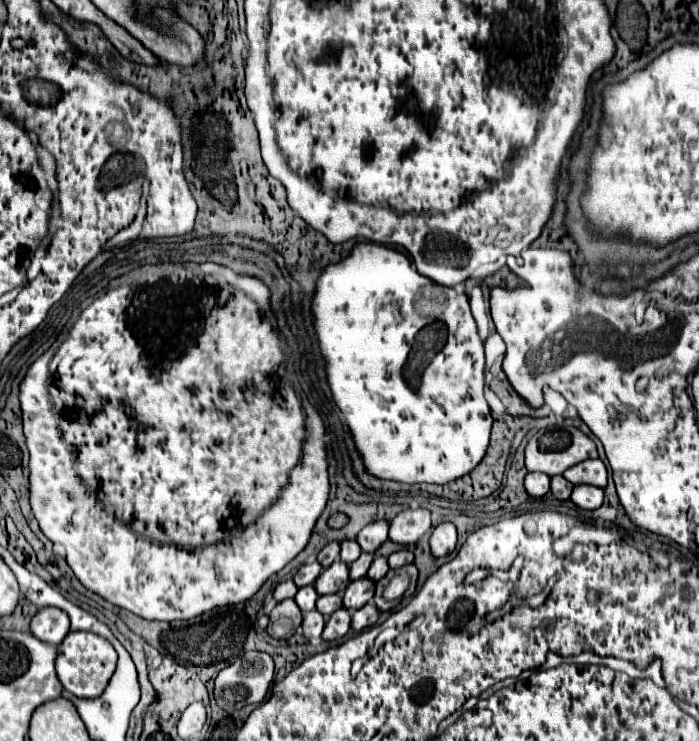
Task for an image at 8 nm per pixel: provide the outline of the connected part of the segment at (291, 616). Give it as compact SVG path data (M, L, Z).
M282 600L270 612L268 634L272 638L290 638L296 628L302 624L302 612L294 600Z

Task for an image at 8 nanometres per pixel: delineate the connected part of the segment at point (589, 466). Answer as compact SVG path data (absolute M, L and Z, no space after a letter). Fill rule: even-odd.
M600 458L580 462L578 466L570 466L570 470L564 472L564 478L572 484L592 484L606 488L606 466Z

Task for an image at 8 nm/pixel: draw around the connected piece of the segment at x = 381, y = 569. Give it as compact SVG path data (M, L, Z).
M380 556L380 558L376 558L374 562L372 562L372 566L370 566L370 570L368 570L368 578L372 578L374 582L378 582L380 578L384 578L384 574L388 572L388 558L384 558L384 556Z

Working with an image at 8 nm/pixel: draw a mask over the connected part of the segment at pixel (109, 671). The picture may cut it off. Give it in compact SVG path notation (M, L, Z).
M70 632L58 646L56 672L62 686L78 698L98 698L116 670L116 650L102 636L92 632Z

